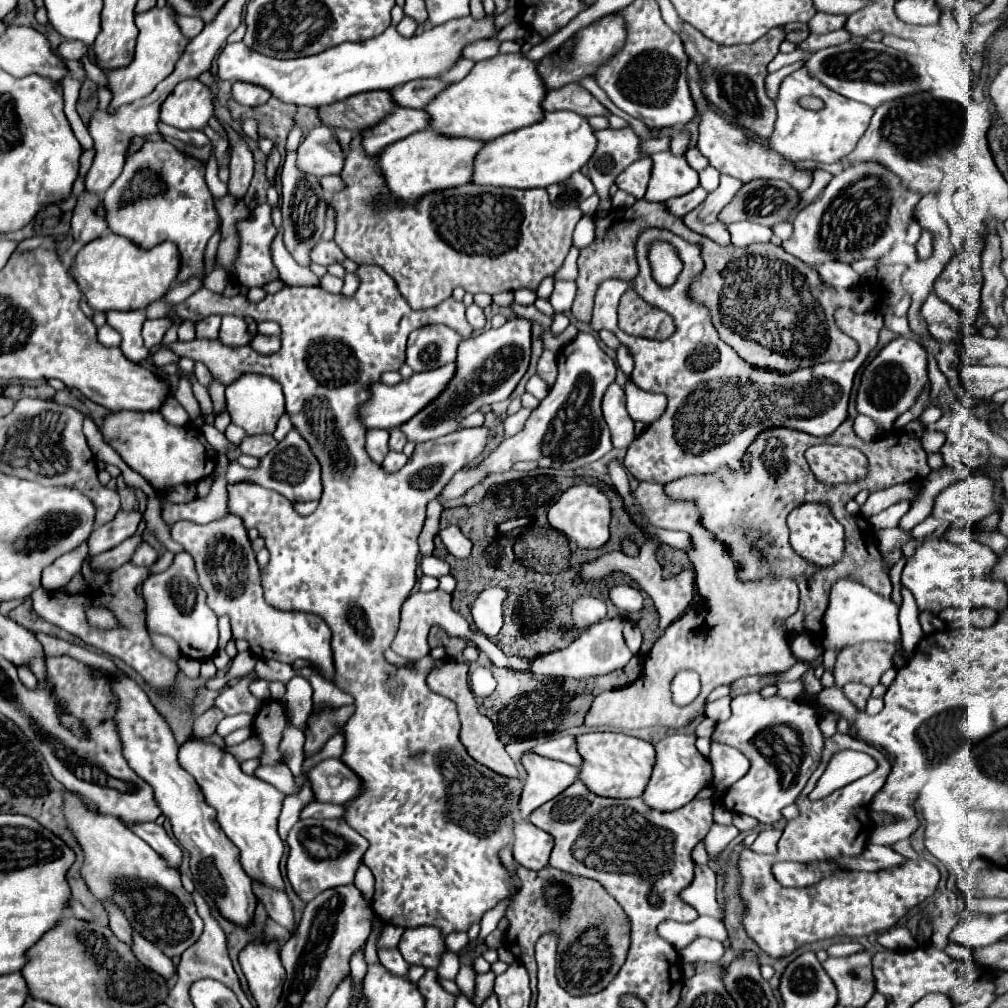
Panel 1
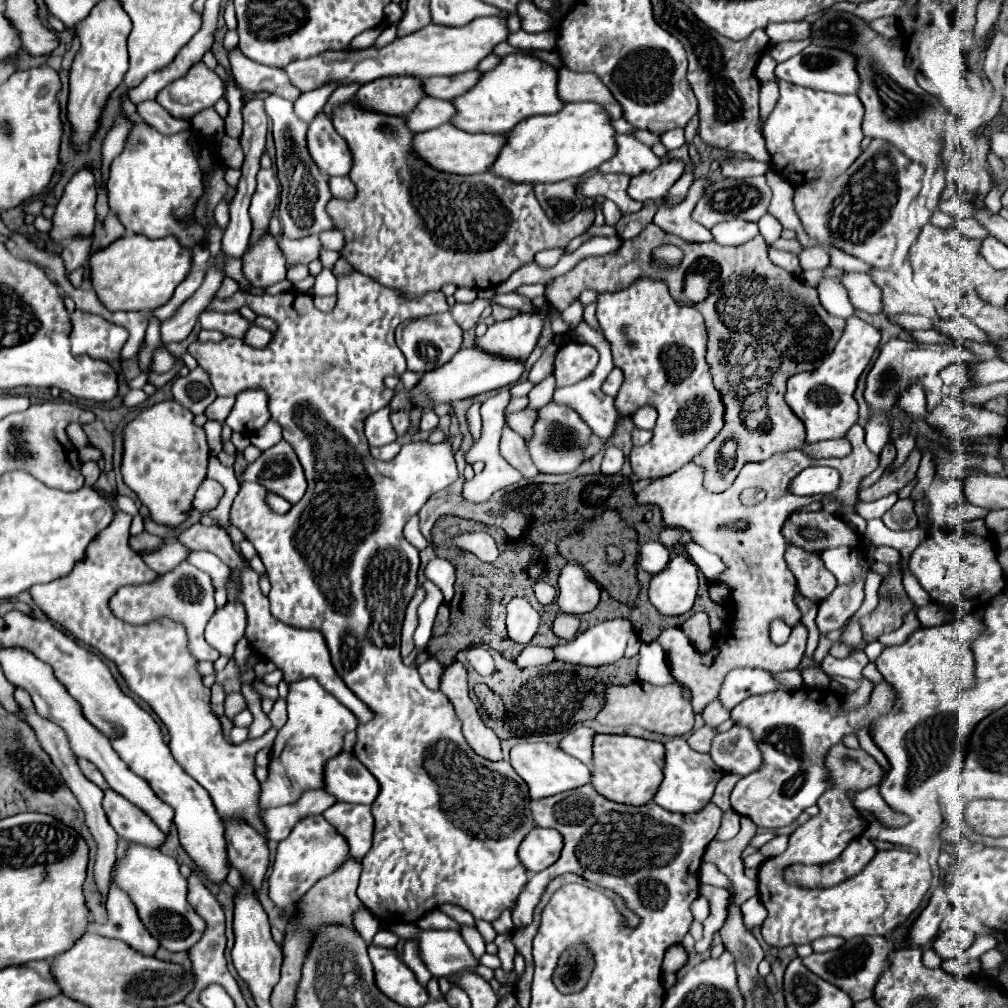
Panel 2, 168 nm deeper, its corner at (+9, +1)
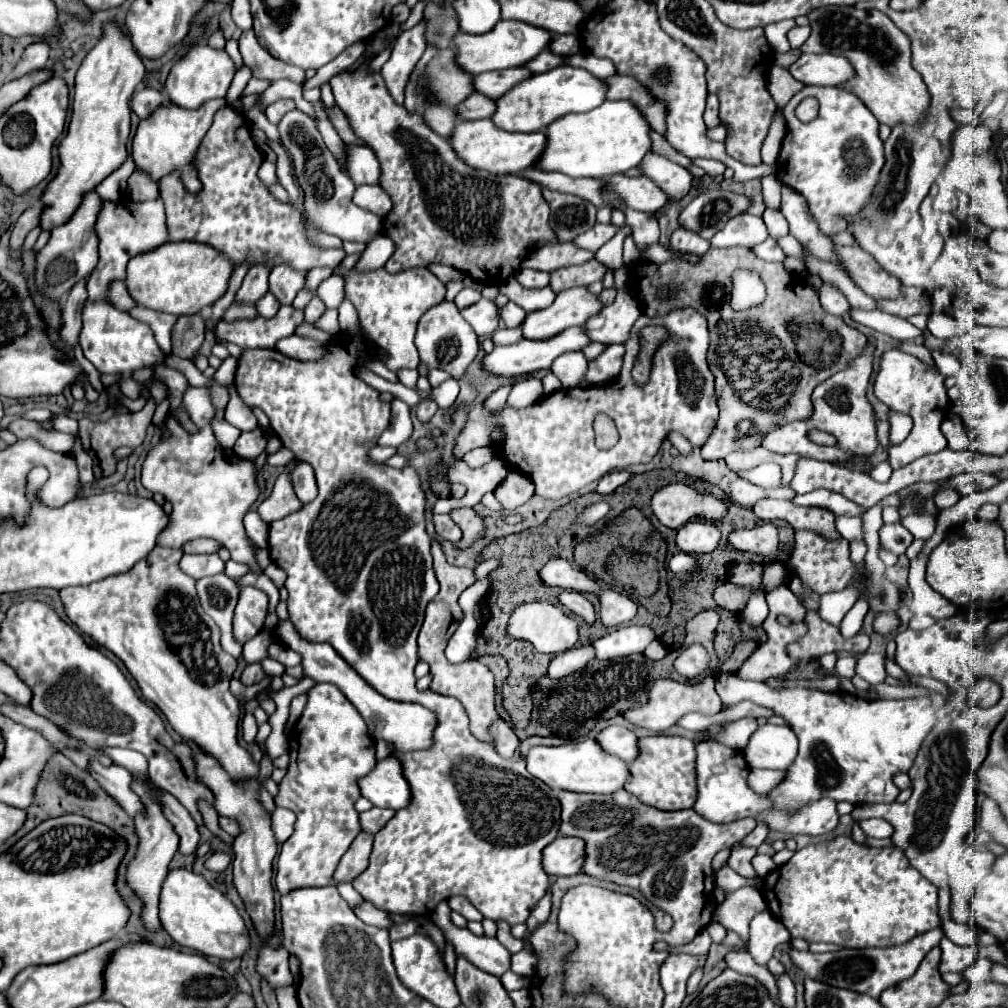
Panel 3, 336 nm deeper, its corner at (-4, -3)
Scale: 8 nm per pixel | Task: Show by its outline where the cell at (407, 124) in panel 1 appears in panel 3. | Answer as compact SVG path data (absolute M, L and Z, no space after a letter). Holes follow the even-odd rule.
M479 92L471 94L463 104L455 108L459 120L481 120L481 118L491 118L495 112L495 102Z

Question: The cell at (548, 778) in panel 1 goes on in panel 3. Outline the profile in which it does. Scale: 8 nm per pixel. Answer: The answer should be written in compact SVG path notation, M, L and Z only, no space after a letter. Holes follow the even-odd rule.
M593 738L565 744L565 746L535 746L525 756L527 770L531 776L545 782L551 790L569 790L569 792L583 792L583 794L611 794L615 790L621 790L623 784L629 780L629 764L607 756L599 744L595 744Z

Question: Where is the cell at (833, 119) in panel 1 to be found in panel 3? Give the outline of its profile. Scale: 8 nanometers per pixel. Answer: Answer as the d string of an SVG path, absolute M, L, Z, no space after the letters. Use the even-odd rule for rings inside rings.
M805 86L797 92L789 104L783 108L787 120L787 136L779 152L779 180L791 184L799 194L807 196L811 212L819 220L819 226L827 236L847 230L847 214L859 212L871 196L871 188L879 178L879 168L883 168L883 142L879 138L879 122L865 108L865 104L845 88L819 88ZM813 96L819 102L819 114L815 120L803 124L795 116L797 104ZM841 218L841 220L831 220Z

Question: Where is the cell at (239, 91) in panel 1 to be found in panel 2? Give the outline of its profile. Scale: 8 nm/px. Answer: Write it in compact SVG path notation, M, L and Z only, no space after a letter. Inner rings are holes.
M234 48L234 52L230 52L228 58L230 58L230 72L232 72L236 84L244 92L268 90L286 100L296 100L302 94L302 92L298 92L298 88L294 88L294 84L290 84L290 80L286 80L286 72L282 68L258 64L254 60L242 56L242 52L238 52L238 48Z

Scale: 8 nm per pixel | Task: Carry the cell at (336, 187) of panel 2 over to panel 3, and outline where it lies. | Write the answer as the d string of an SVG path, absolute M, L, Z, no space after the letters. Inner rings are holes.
M377 184L375 186L357 186L355 194L353 194L353 202L359 208L365 208L381 218L391 210L391 198Z

